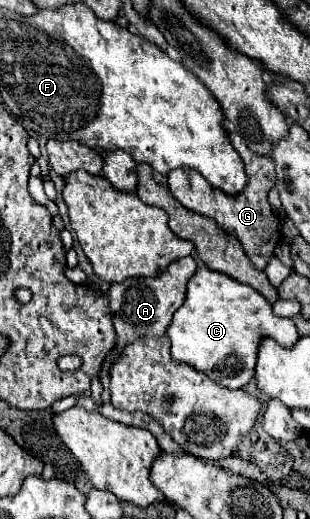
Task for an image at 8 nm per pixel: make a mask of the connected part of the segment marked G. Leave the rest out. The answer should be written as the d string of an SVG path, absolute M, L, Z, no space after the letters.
M228 132L228 140L232 144L232 148L240 154L240 158L246 164L246 188L240 194L228 196L224 190L214 188L198 170L188 170L188 168L176 168L168 174L168 186L170 192L174 194L174 198L178 198L178 202L186 208L190 208L192 212L198 212L202 216L214 218L218 222L218 226L228 232L230 236L234 236L246 256L250 258L252 264L256 264L256 268L264 268L270 260L270 256L274 254L274 246L278 242L278 218L272 212L272 206L268 202L268 190L274 184L276 172L274 172L274 164L266 158L266 156L256 156L254 152L250 152L242 140L240 134L236 132Z

